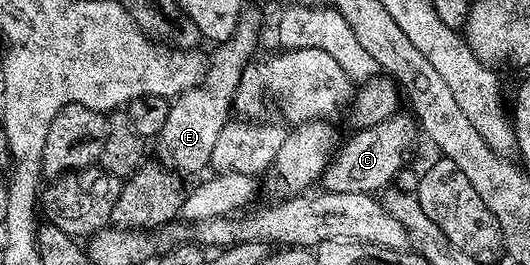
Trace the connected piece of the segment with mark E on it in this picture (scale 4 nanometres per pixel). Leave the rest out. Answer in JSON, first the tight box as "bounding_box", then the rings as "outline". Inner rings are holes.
{"bounding_box":[154,18,256,172],"outline":[[[248,18],[241,19],[232,37],[217,48],[220,49],[207,61],[204,79],[196,87],[171,101],[170,114],[166,117],[162,130],[154,138],[155,159],[173,172],[200,172],[211,165],[214,142],[218,142],[222,126],[230,119],[228,111],[232,108],[232,99],[240,92],[240,76],[254,56],[252,51],[256,48],[255,22]]]}

